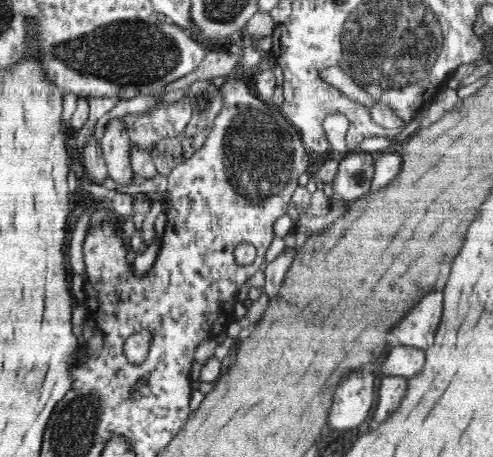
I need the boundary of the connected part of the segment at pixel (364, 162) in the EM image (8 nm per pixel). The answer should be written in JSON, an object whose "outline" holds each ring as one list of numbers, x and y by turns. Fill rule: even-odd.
{"outline":[[359,151,340,157,338,171,331,182,330,205,340,200,354,200,370,191,375,157,375,154]]}

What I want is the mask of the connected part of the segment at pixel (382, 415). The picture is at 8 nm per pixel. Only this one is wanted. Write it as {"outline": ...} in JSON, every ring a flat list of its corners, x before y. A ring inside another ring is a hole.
{"outline":[[385,376,380,382,380,392,378,392,378,404,374,410,374,421,384,422,388,416,400,406,402,398,406,396,406,386,408,380,402,376]]}

